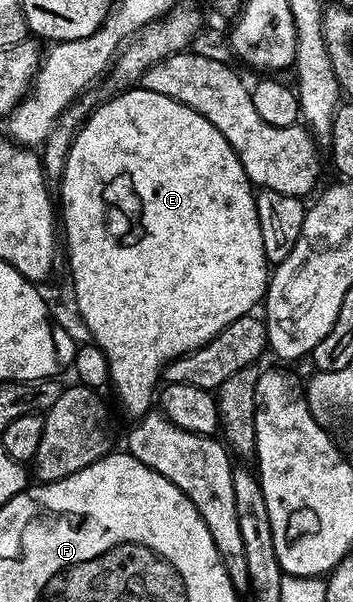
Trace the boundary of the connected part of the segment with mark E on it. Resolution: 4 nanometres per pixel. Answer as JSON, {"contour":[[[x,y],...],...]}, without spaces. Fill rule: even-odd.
{"contour":[[[143,88],[121,89],[113,98],[106,99],[101,106],[99,103],[93,109],[83,126],[77,130],[76,139],[68,149],[66,168],[58,180],[58,186],[62,238],[68,241],[68,270],[72,273],[72,294],[76,297],[76,310],[92,337],[89,339],[95,346],[102,348],[110,364],[110,386],[116,389],[116,398],[121,408],[132,420],[139,420],[153,409],[154,395],[161,385],[163,372],[173,360],[202,348],[214,340],[218,332],[234,324],[234,320],[253,313],[263,303],[264,293],[268,291],[270,263],[266,248],[262,246],[262,228],[258,224],[257,191],[246,176],[234,148],[230,148],[226,136],[222,136],[222,132],[218,132],[218,128],[214,128],[206,116],[194,112],[194,108],[178,100],[170,100],[170,96],[158,96],[158,92]]]}

